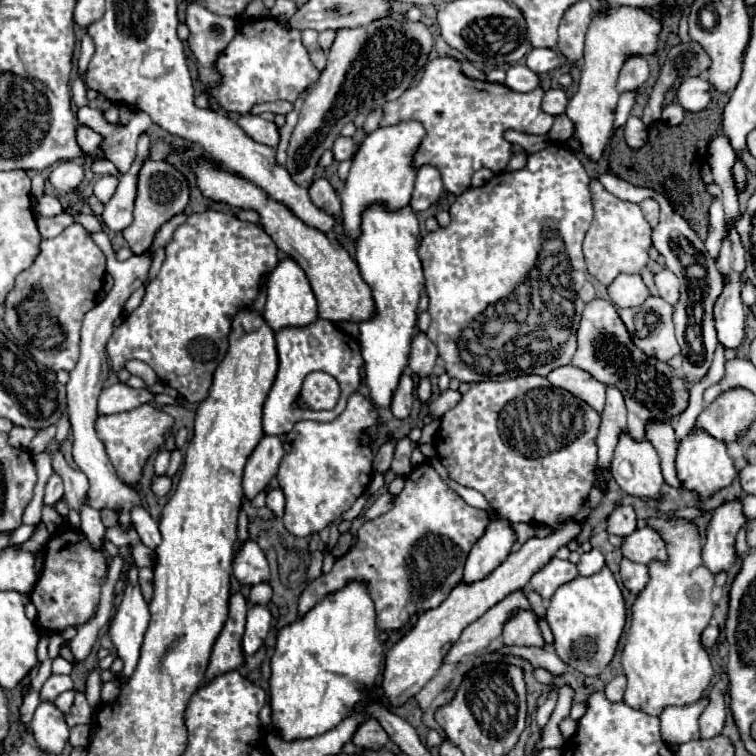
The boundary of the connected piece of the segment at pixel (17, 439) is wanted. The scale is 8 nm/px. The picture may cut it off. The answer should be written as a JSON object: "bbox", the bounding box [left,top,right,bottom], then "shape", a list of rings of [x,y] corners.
{"bbox":[8,426,36,448],"shape":[[[16,426],[8,432],[8,444],[14,448],[28,448],[34,434],[36,434],[36,430],[32,430],[32,428],[18,428]]]}

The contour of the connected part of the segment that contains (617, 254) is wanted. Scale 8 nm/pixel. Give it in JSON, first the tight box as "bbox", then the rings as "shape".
{"bbox":[584,180,652,286],"shape":[[[598,180],[590,182],[590,190],[594,204],[594,222],[584,238],[586,268],[596,280],[600,280],[604,286],[610,286],[618,274],[638,274],[648,264],[652,228],[638,204],[618,200],[616,196],[606,192]]]}

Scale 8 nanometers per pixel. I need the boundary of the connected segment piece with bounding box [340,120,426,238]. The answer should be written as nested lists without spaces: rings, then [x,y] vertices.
[[[418,120],[398,122],[394,126],[380,126],[374,132],[366,134],[366,138],[362,140],[362,144],[356,150],[350,174],[348,174],[344,190],[340,194],[344,228],[352,238],[356,238],[356,234],[360,234],[360,214],[372,202],[384,202],[392,210],[406,206],[410,202],[414,180],[416,180],[416,168],[414,168],[412,160],[414,160],[414,154],[416,154],[420,142],[424,140],[424,136],[426,136],[426,130],[424,130],[422,122],[418,122]]]

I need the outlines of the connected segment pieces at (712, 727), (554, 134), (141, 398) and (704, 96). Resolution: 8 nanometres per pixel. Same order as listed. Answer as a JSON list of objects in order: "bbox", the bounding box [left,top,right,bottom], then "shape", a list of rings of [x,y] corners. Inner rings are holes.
[{"bbox":[700,680,726,738],"shape":[[[718,680],[710,694],[708,694],[708,706],[704,708],[700,716],[700,734],[702,738],[714,738],[722,732],[724,726],[724,716],[726,716],[726,704],[724,704],[724,694],[726,694],[726,682]]]},{"bbox":[550,114,572,142],"shape":[[[560,114],[554,118],[554,126],[550,130],[550,138],[554,142],[568,142],[572,136],[572,122],[568,122],[566,114]]]},{"bbox":[98,382,154,414],"shape":[[[116,382],[102,390],[98,398],[98,414],[116,414],[138,408],[154,400],[154,394],[148,388],[130,388],[128,384]]]},{"bbox":[678,78,710,112],"shape":[[[686,78],[678,88],[678,104],[686,112],[700,112],[710,102],[710,84],[706,78]]]}]

